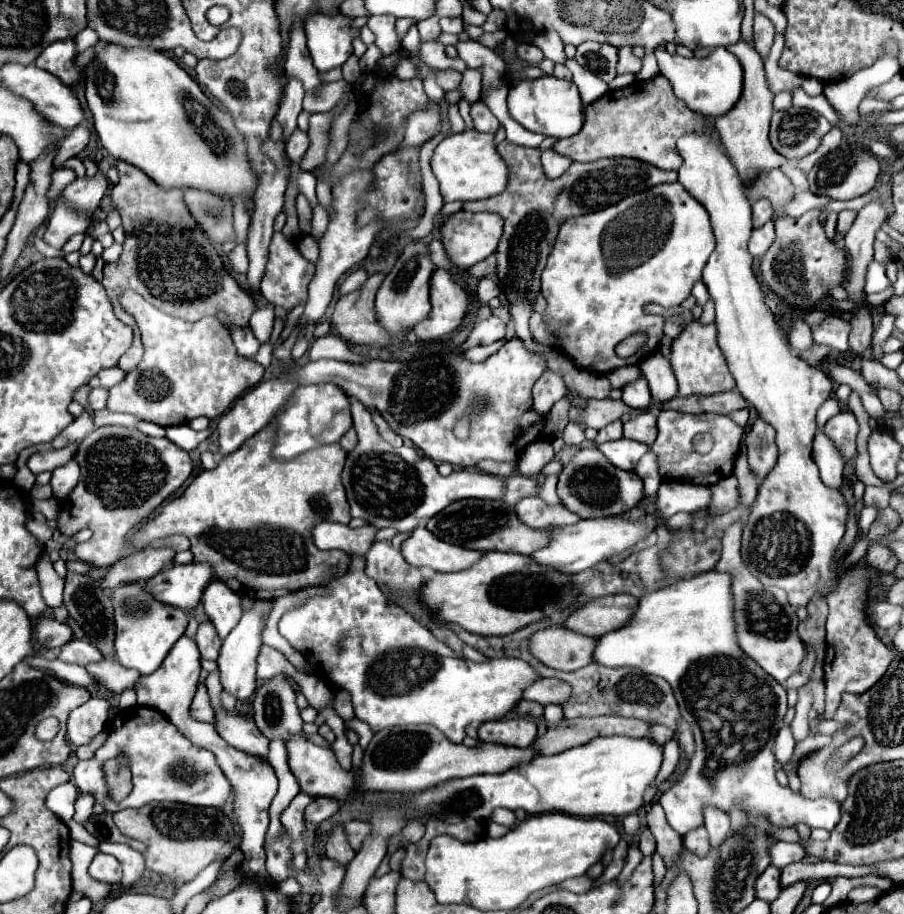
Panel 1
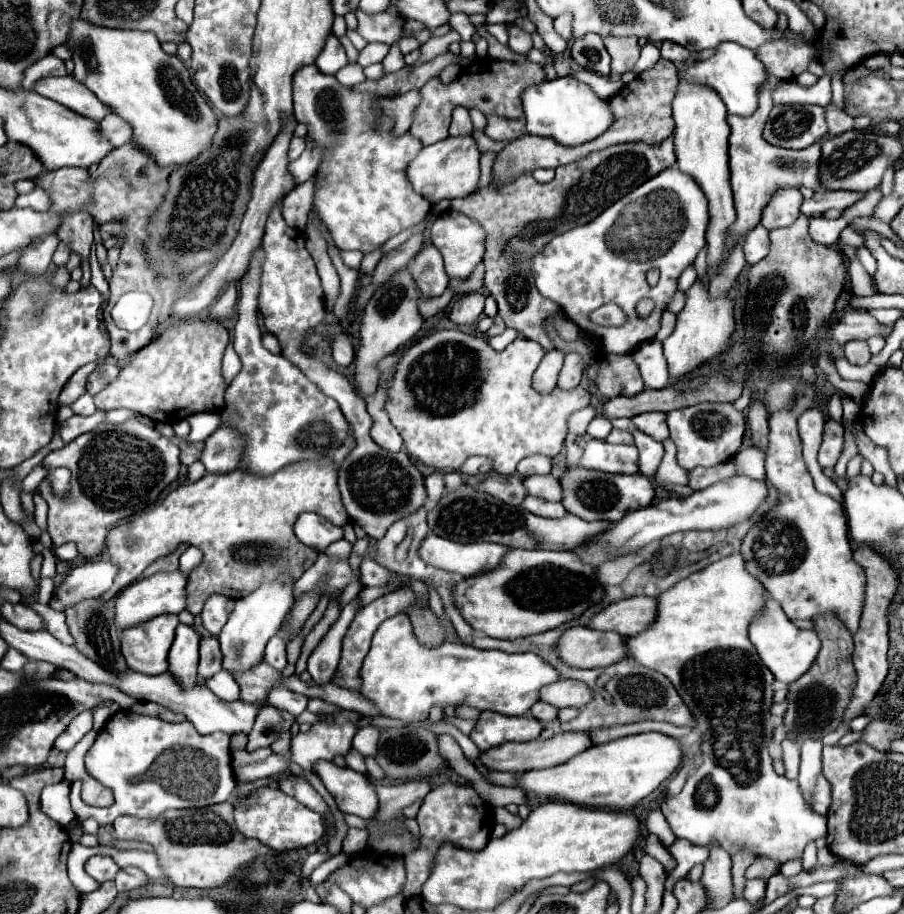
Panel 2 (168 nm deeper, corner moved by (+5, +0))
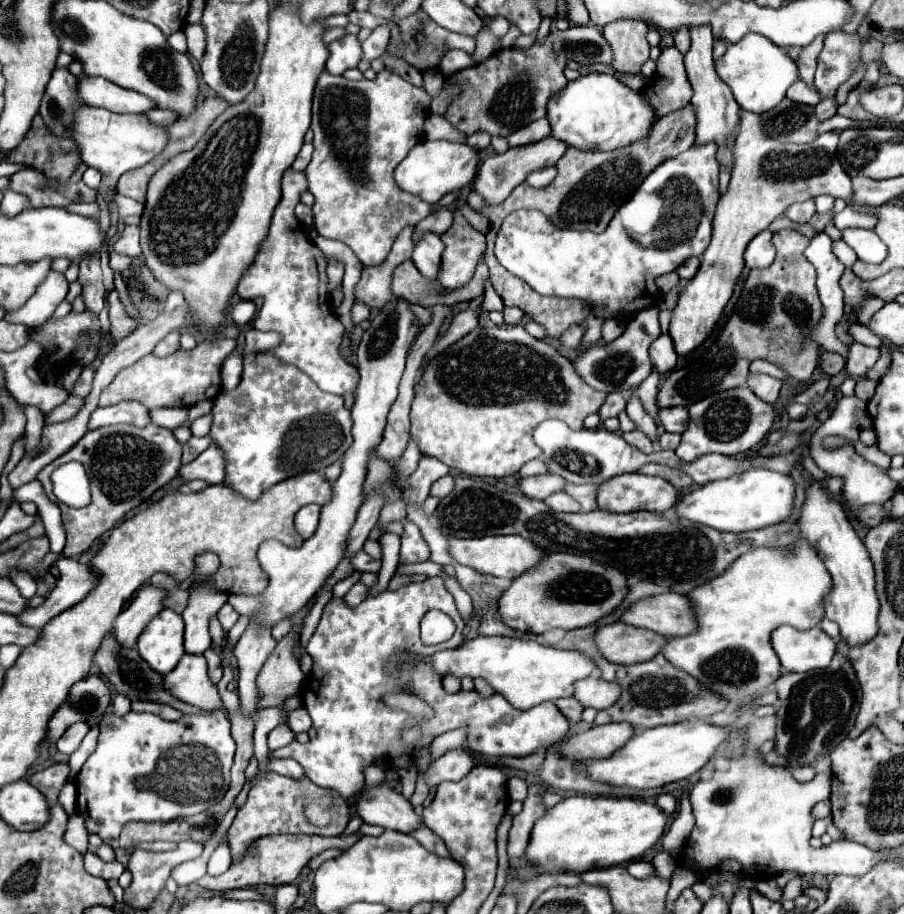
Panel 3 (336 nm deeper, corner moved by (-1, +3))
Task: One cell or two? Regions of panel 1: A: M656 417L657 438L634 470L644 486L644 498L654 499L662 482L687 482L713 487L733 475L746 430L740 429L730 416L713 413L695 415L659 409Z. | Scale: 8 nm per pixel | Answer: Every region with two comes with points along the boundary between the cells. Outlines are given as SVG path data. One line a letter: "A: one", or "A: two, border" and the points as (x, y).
A: two, border (649, 449), (656, 457), (657, 473), (662, 481)

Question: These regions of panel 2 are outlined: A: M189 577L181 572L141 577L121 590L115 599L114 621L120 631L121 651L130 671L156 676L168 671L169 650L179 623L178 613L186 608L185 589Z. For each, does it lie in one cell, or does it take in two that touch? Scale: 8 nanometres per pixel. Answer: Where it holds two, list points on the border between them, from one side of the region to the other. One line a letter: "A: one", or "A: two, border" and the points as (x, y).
A: two, border (176, 614), (155, 615), (146, 621), (120, 631)

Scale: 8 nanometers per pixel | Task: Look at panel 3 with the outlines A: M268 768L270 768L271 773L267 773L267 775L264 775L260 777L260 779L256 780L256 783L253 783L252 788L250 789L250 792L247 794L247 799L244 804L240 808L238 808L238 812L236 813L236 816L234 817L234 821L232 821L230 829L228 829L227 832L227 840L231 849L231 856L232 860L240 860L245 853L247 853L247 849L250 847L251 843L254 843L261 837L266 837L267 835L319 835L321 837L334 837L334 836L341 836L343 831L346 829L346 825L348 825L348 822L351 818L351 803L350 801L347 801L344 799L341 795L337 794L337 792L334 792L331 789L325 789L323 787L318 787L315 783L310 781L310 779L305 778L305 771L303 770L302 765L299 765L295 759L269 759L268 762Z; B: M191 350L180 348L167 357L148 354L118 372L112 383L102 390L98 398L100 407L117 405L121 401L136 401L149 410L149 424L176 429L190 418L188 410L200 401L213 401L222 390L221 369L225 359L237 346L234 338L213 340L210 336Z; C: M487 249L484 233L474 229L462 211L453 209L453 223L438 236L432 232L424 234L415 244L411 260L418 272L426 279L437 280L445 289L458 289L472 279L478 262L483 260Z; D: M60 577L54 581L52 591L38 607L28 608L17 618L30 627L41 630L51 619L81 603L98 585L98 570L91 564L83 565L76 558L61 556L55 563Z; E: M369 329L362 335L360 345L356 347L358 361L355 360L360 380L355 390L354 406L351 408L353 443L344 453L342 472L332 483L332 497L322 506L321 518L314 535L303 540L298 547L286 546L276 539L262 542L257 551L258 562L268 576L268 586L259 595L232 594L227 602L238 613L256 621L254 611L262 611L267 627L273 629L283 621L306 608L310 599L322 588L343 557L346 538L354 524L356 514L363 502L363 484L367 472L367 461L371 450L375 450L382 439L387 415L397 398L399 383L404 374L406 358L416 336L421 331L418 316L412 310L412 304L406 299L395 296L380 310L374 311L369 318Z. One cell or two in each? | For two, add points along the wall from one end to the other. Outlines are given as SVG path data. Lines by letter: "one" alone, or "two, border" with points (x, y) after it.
A: two, border (271, 772), (277, 772), (294, 779), (304, 778)
B: two, border (149, 410), (168, 406), (183, 406), (187, 410)
C: two, border (439, 236), (444, 250), (439, 264), (437, 279)
D: one
E: one

